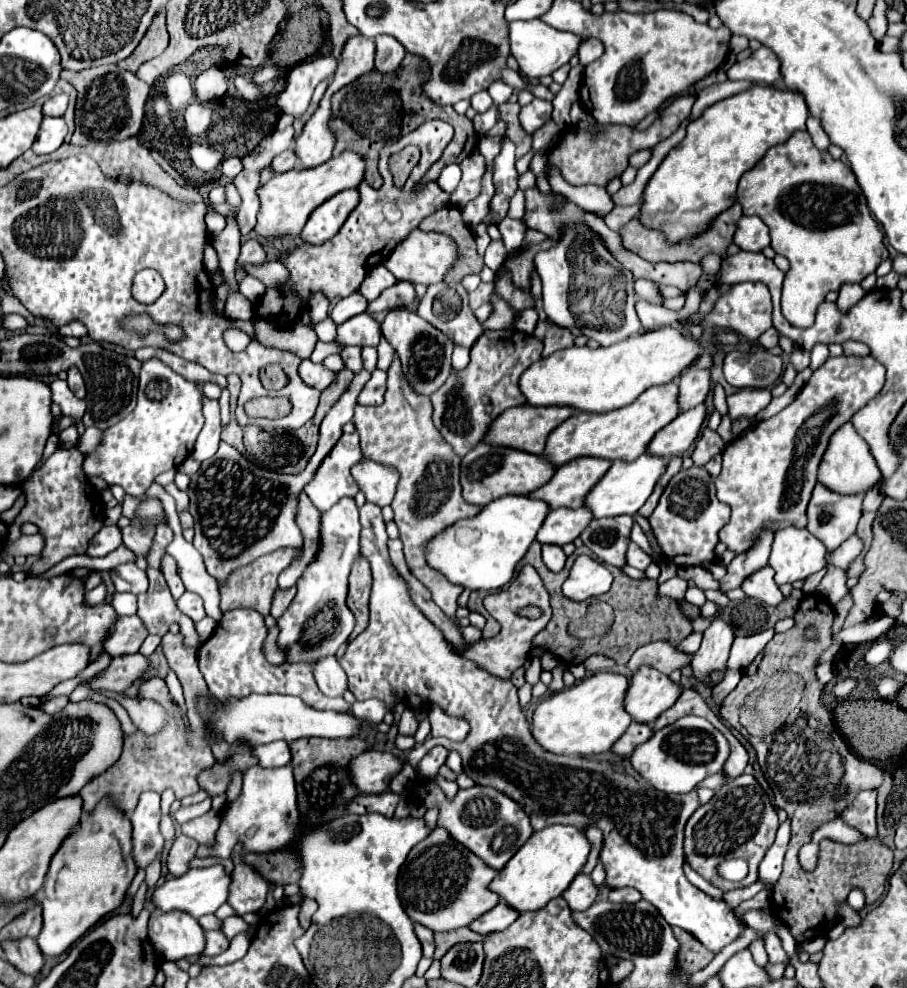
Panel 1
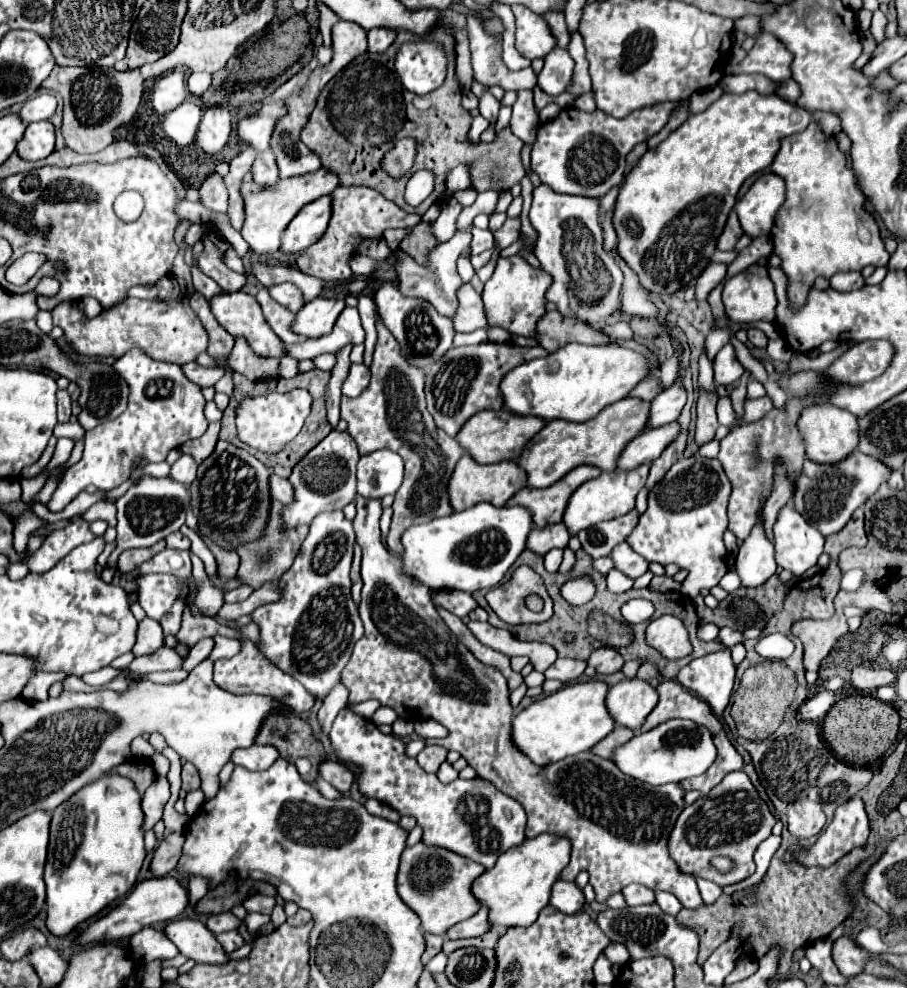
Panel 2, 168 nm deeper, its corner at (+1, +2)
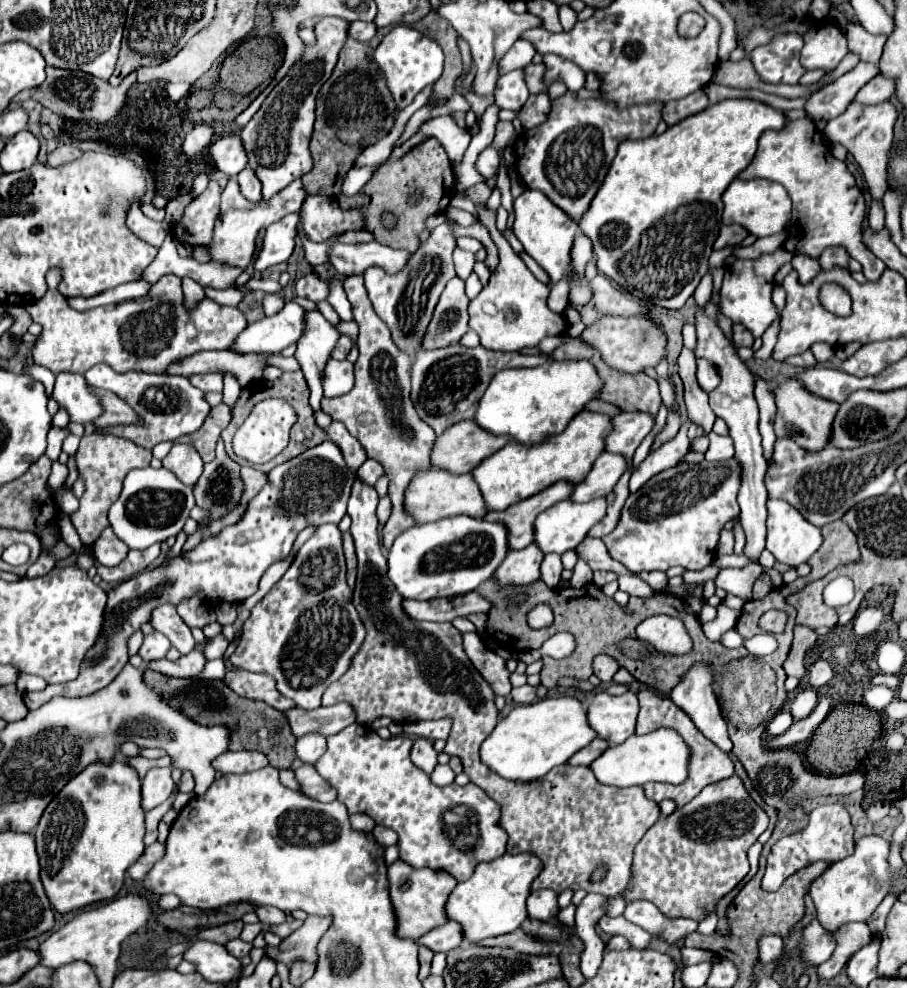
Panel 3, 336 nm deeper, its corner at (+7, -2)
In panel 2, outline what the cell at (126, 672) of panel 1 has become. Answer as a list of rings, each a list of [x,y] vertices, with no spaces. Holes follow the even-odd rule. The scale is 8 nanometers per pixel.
[[[160,647],[154,653],[146,655],[146,657],[136,657],[128,669],[132,673],[144,675],[144,673],[152,673],[152,671],[170,671],[170,669],[180,669],[182,665],[182,657],[172,651],[170,647]]]

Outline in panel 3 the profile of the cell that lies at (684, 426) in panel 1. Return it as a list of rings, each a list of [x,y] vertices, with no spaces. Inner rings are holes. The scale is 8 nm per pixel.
[[[602,453],[594,461],[588,477],[574,485],[568,499],[574,503],[586,503],[586,501],[604,497],[608,495],[608,491],[612,491],[612,487],[616,485],[616,481],[624,471],[626,471],[626,463],[624,459],[620,459],[620,455]]]

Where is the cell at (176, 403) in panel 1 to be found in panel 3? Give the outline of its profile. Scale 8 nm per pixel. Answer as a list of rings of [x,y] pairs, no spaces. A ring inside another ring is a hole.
[[[100,363],[92,367],[84,377],[92,387],[100,387],[100,389],[116,393],[146,421],[140,427],[134,427],[134,425],[112,427],[112,431],[108,433],[132,439],[134,443],[140,443],[146,449],[152,449],[160,441],[174,441],[182,435],[198,431],[206,415],[210,413],[210,405],[204,399],[204,391],[196,389],[186,377],[180,377],[180,375],[164,375],[164,373],[152,375],[152,373],[140,373],[140,371],[114,373],[108,365]]]

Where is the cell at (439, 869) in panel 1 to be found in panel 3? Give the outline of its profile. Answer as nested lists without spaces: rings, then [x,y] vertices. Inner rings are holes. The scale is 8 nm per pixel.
[[[394,861],[388,869],[388,881],[390,881],[390,903],[396,915],[396,935],[402,939],[420,939],[420,935],[426,935],[432,927],[444,925],[444,903],[452,889],[456,887],[456,879],[452,879],[446,871],[432,871],[432,869],[420,869],[412,871],[412,867]]]

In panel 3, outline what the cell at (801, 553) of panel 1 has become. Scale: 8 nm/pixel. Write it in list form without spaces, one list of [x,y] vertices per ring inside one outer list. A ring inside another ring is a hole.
[[[768,499],[768,543],[766,549],[782,563],[796,567],[822,545],[820,529],[806,521],[784,499]]]

